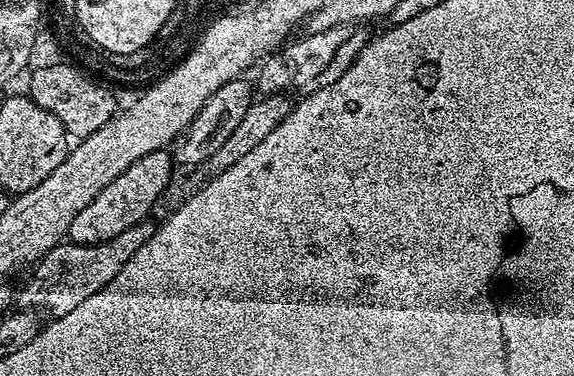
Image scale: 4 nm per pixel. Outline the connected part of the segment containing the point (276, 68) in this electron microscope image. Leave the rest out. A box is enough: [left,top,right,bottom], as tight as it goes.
[255,23,371,95]

